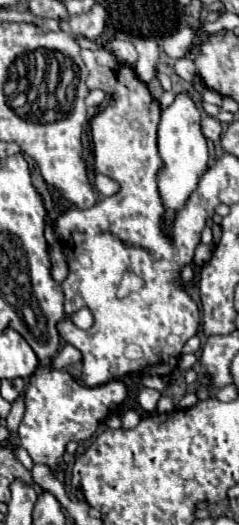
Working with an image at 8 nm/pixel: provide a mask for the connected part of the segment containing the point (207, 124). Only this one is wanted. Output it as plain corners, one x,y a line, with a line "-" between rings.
203,115
203,119
201,119
201,131
203,131
203,135
207,139
211,139
215,143
221,139
221,123
215,117

